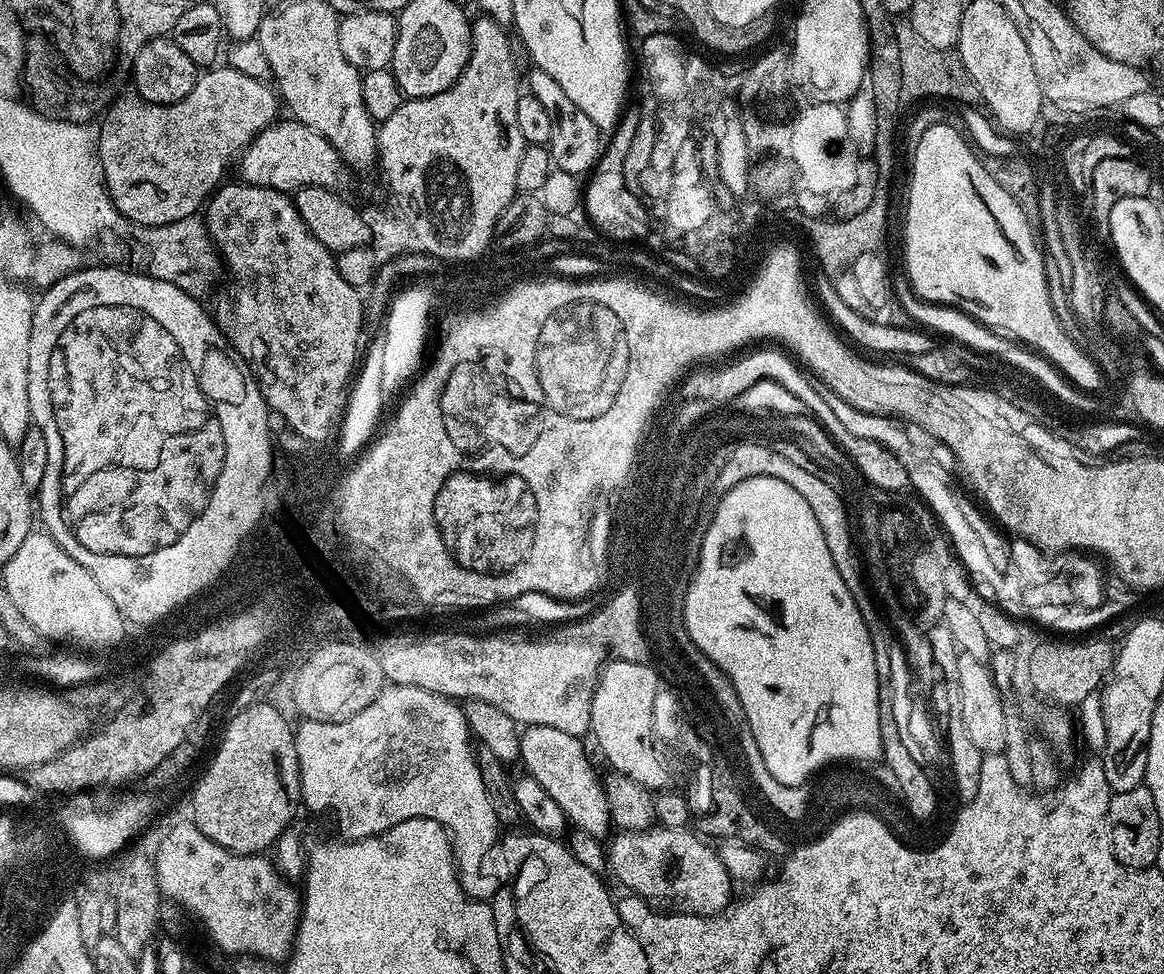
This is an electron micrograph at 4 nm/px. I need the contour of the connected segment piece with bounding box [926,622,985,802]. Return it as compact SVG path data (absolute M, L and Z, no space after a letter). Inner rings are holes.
M937 622L927 629L928 640L930 646L933 647L933 662L940 670L941 679L936 681L930 693L935 715L945 716L948 719L948 742L946 740L946 756L951 762L952 759L952 780L956 783L956 788L960 791L961 801L967 802L974 798L974 794L978 790L978 778L982 774L982 762L985 753L978 750L978 746L974 746L974 742L970 742L970 734L964 732L964 727L960 721L960 695L958 694L958 658L960 652L954 642L954 634L950 634L950 630L942 622Z

